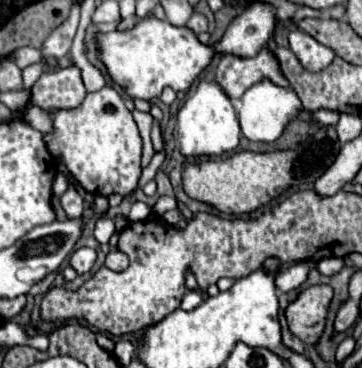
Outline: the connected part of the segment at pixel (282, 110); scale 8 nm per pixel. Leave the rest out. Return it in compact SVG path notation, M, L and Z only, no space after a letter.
M264 78L260 80L258 84L250 86L242 98L240 98L240 110L238 110L238 120L240 120L240 128L242 128L242 134L248 138L248 140L254 140L254 142L274 142L278 140L286 126L296 120L300 116L300 112L308 112L315 120L324 126L336 126L339 121L340 114L336 111L320 109L314 112L307 111L302 106L298 94L294 92L294 88L282 88L282 86L276 86L272 80Z

